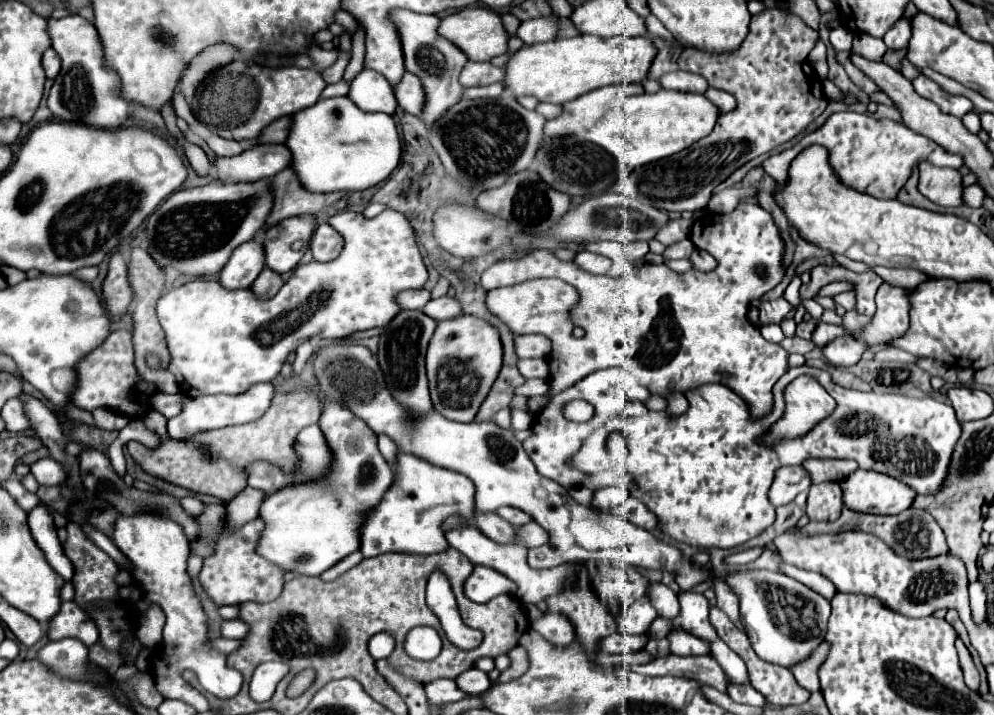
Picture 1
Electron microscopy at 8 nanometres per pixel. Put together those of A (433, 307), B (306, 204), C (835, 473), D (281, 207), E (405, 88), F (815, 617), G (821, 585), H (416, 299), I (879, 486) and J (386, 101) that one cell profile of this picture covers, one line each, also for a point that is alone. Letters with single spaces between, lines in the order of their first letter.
A
B D
C
E
F
G
H
I
J

